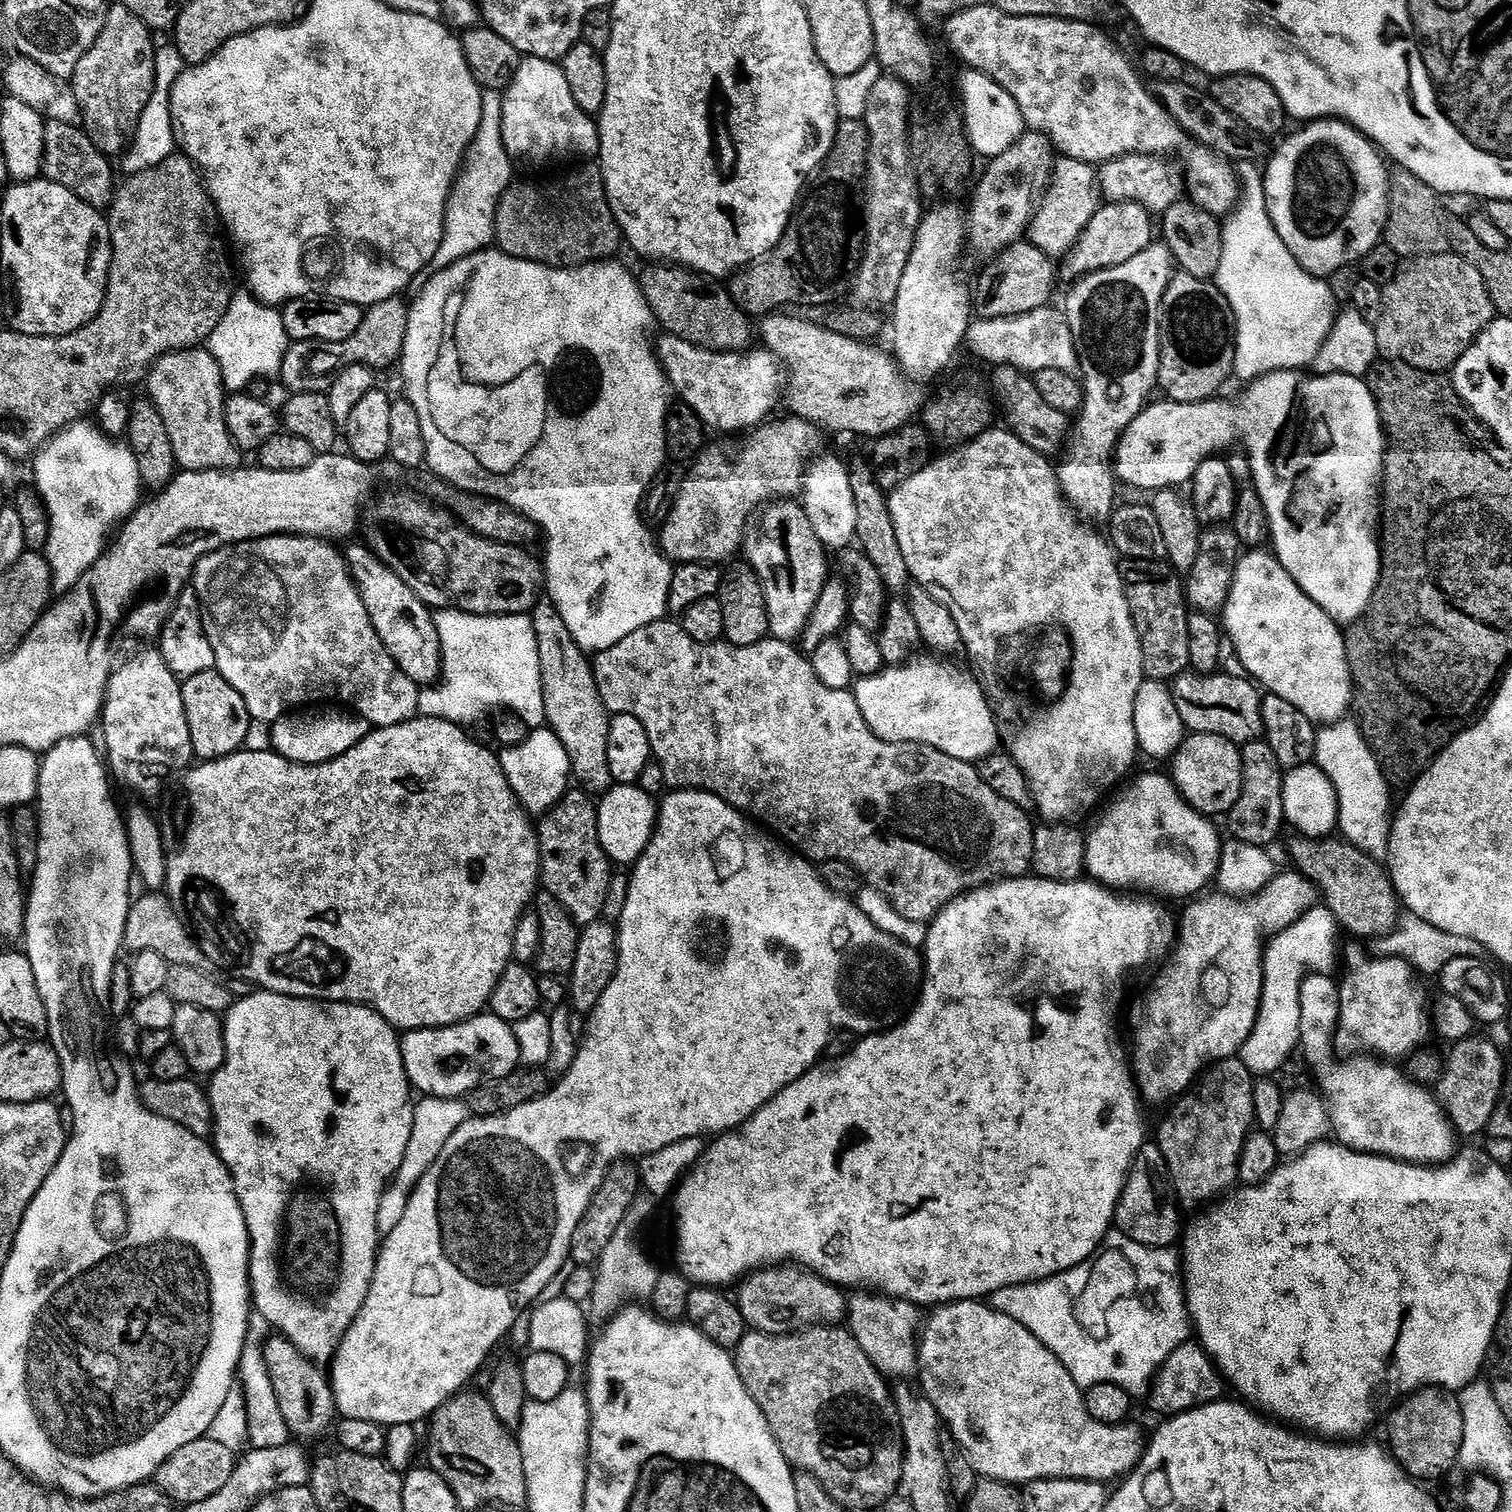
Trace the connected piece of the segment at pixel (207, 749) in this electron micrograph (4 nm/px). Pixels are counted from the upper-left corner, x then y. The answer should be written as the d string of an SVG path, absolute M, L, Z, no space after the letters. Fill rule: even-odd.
M218 671L194 674L182 684L182 702L186 706L186 722L190 726L192 751L201 761L221 760L241 751L252 732L254 721L246 702Z

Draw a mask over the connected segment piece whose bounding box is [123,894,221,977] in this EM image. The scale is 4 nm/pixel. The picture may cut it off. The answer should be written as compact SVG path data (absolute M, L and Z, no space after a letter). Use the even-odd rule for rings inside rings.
M144 894L131 905L129 917L126 918L123 947L129 953L153 952L162 954L168 965L194 966L201 974L219 977L221 965L211 960L205 949L198 943L197 937L190 931L187 923L182 919L179 912L172 907L172 901L164 894Z

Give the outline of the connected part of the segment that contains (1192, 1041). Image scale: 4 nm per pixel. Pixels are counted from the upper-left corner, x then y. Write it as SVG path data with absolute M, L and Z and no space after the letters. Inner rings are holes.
M1296 870L1290 872L1281 871L1279 874L1273 876L1272 881L1265 886L1261 892L1256 893L1251 898L1237 898L1235 896L1226 896L1223 894L1215 894L1216 896L1205 895L1205 900L1197 899L1192 905L1188 913L1184 916L1184 921L1180 924L1180 945L1171 953L1172 961L1164 968L1164 973L1157 978L1152 984L1152 989L1148 992L1148 1001L1144 1004L1144 1009L1140 1012L1140 1017L1136 1020L1136 1064L1134 1060L1134 1079L1138 1085L1138 1091L1145 1101L1148 1100L1152 1104L1160 1104L1163 1100L1171 1101L1173 1098L1179 1098L1196 1083L1201 1072L1205 1068L1216 1064L1219 1060L1231 1060L1239 1053L1240 1049L1250 1038L1250 1034L1256 1025L1256 1019L1260 1013L1260 1003L1262 1002L1262 990L1264 989L1264 949L1266 941L1275 936L1278 932L1284 932L1294 922L1298 922L1311 911L1312 908L1317 907L1318 904L1318 889L1312 881L1307 877L1301 875ZM1210 986L1212 992L1198 992L1198 988L1206 988Z

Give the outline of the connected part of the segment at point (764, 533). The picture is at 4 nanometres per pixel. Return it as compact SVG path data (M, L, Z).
M781 499L771 505L772 512L768 512L760 520L760 525L756 528L756 533L749 535L742 545L743 555L746 557L748 567L755 570L758 578L762 582L762 590L766 600L772 600L772 612L788 612L788 616L796 616L796 620L809 620L812 617L812 600L820 601L816 596L816 588L824 588L829 579L828 556L824 544L818 540L814 534L814 529L810 524L810 519L802 510L799 503L792 504L789 499Z

